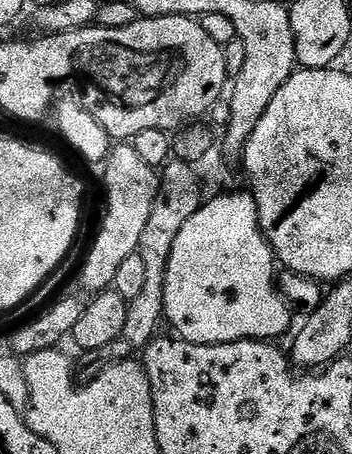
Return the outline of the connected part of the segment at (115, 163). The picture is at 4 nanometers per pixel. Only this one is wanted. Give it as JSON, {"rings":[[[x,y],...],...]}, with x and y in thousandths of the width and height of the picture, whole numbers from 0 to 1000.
{"rings":[[[341,313],[321,324],[290,363],[290,377],[295,414],[307,421],[307,460],[273,511],[273,531],[227,590],[227,626],[250,648],[315,637],[335,586],[347,586],[355,568],[369,568],[369,559],[392,553],[403,507],[415,507],[415,489],[426,489],[426,463],[438,463],[449,412],[446,372],[415,366],[415,357],[392,348],[392,335],[364,313]]]}

